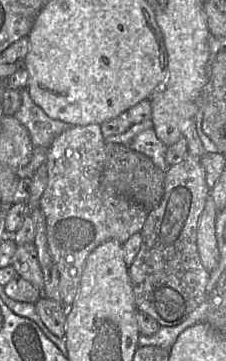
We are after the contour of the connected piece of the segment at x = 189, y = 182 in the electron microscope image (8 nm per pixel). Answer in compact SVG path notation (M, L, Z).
M188 153L178 164L170 166L165 173L164 195L160 204L148 213L140 231L142 242L138 254L128 268L134 302L141 311L161 327L173 327L182 323L205 299L210 273L203 267L196 244L197 225L201 218L210 188L205 181L205 172L200 157Z

